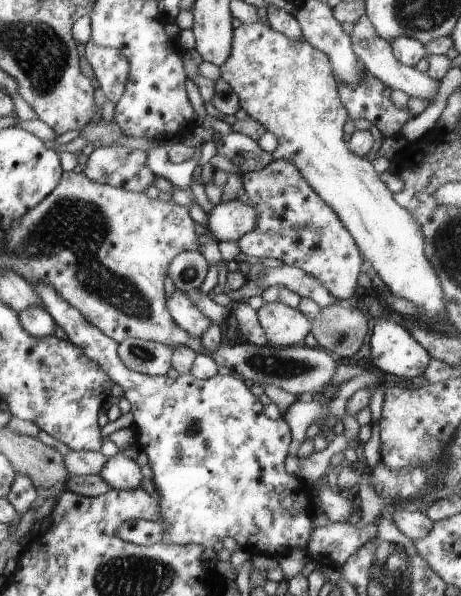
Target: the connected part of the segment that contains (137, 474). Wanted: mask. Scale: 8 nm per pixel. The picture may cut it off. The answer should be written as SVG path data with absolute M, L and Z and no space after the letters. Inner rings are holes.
M122 450L114 457L108 459L107 464L98 474L109 482L112 489L121 491L136 490L141 488L142 470L141 467L132 459L124 456Z

